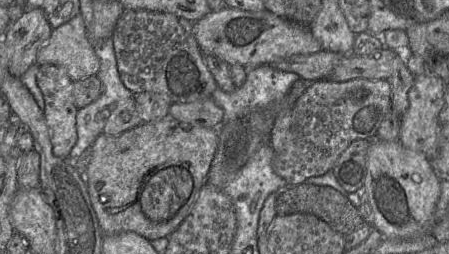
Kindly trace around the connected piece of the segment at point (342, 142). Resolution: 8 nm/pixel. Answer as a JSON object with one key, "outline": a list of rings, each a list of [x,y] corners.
{"outline":[[[327,78],[307,84],[290,111],[290,126],[283,150],[274,152],[272,166],[288,186],[332,170],[340,154],[355,140],[375,139],[378,128],[391,109],[391,86],[387,79],[364,78],[334,82]]]}

